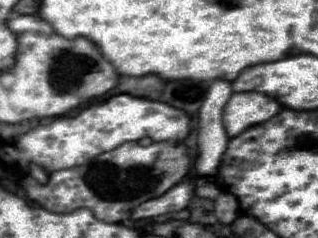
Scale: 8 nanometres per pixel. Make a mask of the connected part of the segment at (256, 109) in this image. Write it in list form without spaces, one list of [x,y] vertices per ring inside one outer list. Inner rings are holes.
[[[232,93],[222,115],[226,133],[230,139],[234,139],[242,131],[272,119],[276,113],[280,113],[280,109],[282,105],[264,93]]]

